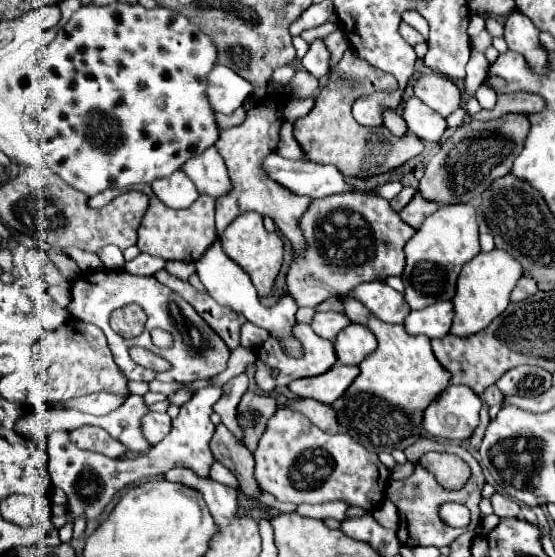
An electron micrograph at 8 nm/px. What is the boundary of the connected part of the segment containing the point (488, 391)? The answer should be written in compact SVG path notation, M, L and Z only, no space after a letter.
M496 385L486 387L484 393L482 393L482 401L486 405L502 405L502 393L500 393L500 389Z

